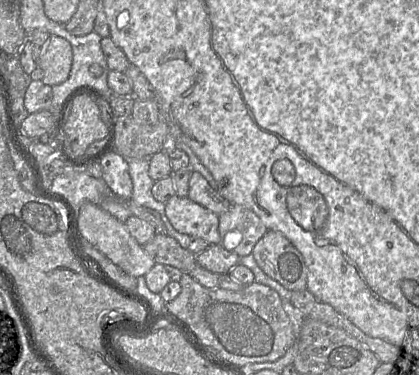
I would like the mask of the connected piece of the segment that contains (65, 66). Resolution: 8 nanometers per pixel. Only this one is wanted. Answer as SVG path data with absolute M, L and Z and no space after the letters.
M51 35L38 60L39 79L50 86L63 83L70 75L72 60L71 44L63 37Z

